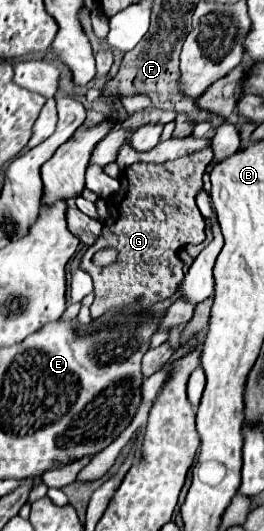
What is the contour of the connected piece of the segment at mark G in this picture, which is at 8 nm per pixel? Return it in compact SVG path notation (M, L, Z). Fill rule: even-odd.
M203 148L173 162L133 164L121 172L121 188L105 200L109 218L103 222L103 232L81 260L81 268L91 274L95 284L91 318L99 318L111 308L121 308L137 300L147 308L177 292L183 278L183 262L177 256L179 248L205 240L205 220L195 198L203 188L203 172L211 160L213 150ZM103 248L117 250L117 260L99 268L93 264L93 254Z

